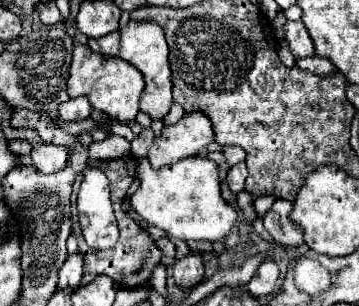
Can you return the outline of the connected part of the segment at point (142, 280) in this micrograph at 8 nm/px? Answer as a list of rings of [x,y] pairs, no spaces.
[[[114,210],[114,212],[116,212],[118,226],[120,226],[118,244],[114,248],[106,250],[106,252],[96,252],[96,250],[82,252],[82,254],[88,254],[88,256],[98,254],[98,262],[84,262],[84,280],[82,280],[82,284],[92,282],[100,274],[106,274],[122,288],[138,288],[138,286],[142,286],[150,280],[154,268],[160,264],[162,252],[156,246],[156,242],[150,238],[150,234],[146,230],[142,230],[124,210]]]

